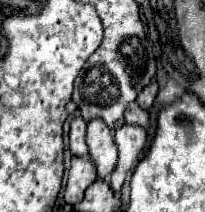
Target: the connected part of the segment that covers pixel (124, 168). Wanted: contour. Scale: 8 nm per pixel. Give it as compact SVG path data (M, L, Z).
M124 125L124 127L116 129L114 135L116 135L116 145L118 145L120 157L118 157L116 171L112 173L112 179L110 179L110 187L114 193L120 193L122 185L126 181L126 175L140 161L140 155L146 147L148 135L146 135L146 129L136 127L136 125Z

